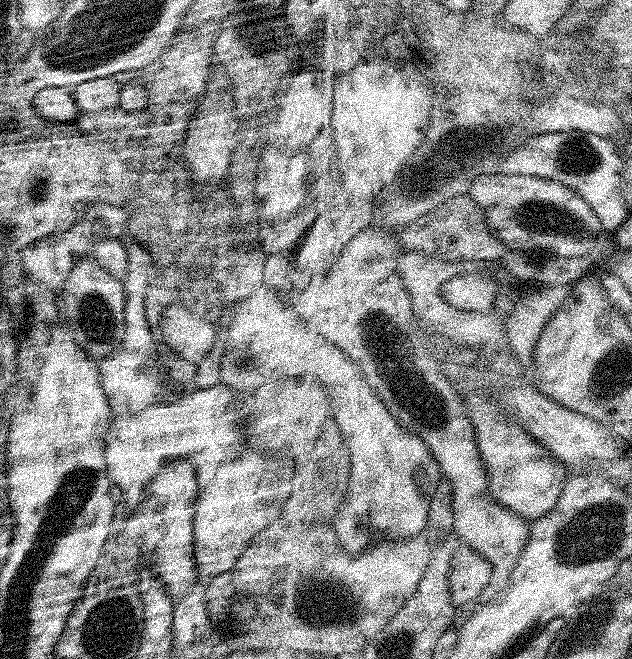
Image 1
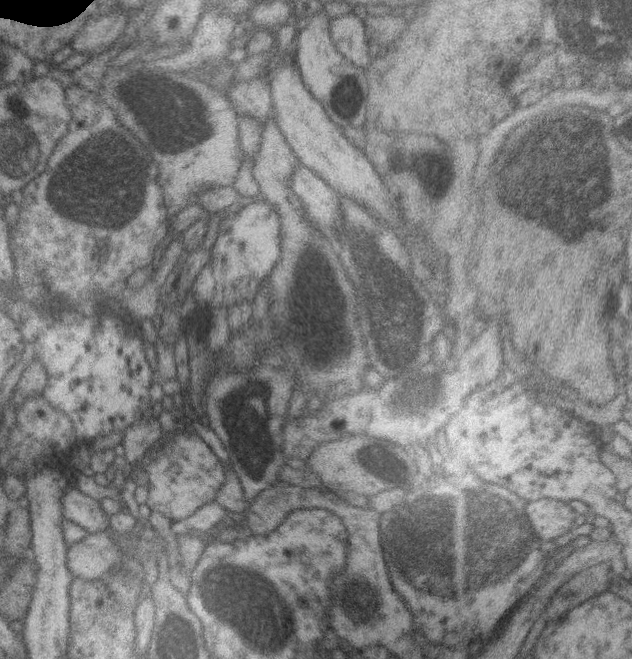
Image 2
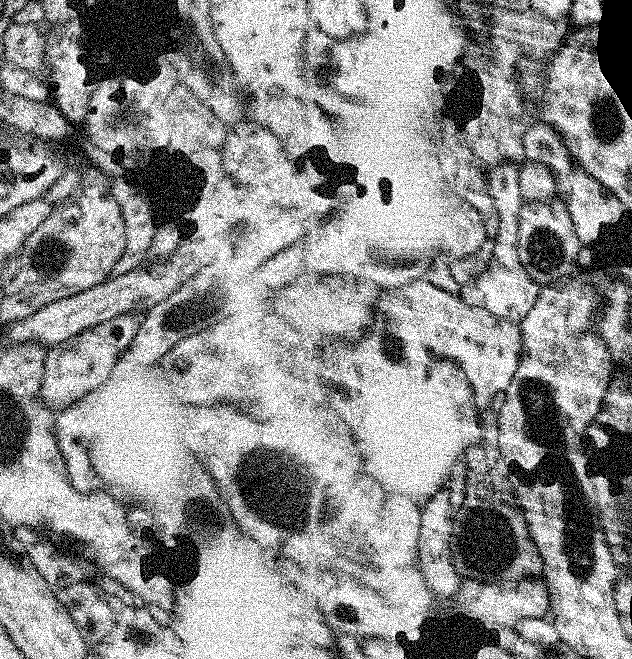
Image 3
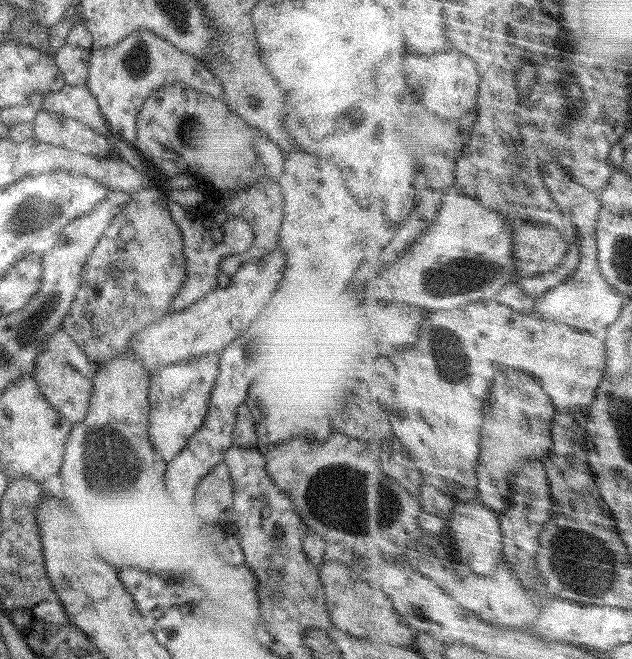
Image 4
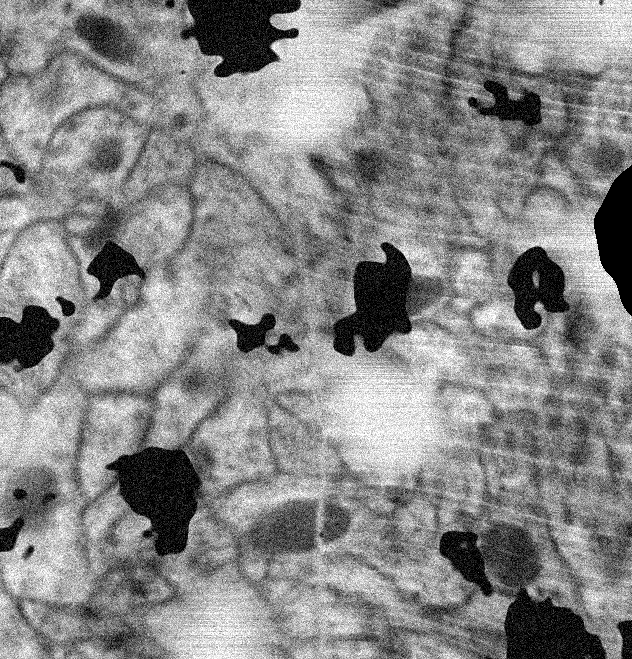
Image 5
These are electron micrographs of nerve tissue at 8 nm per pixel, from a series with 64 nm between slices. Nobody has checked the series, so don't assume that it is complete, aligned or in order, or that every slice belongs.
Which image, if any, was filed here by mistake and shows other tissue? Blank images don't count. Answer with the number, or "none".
2

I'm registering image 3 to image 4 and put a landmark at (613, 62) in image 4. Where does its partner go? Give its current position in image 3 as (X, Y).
(540, 40)

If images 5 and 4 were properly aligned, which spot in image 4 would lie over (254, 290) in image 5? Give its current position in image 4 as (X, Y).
(326, 276)

